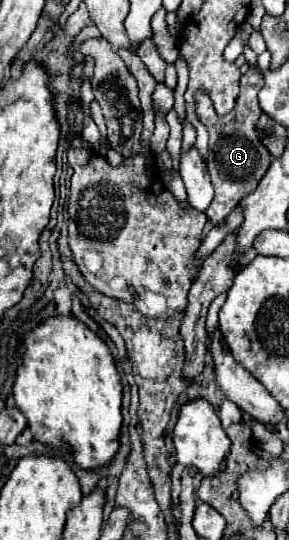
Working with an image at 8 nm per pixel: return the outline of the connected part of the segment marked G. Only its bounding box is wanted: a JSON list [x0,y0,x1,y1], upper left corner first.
[196,65,272,225]

